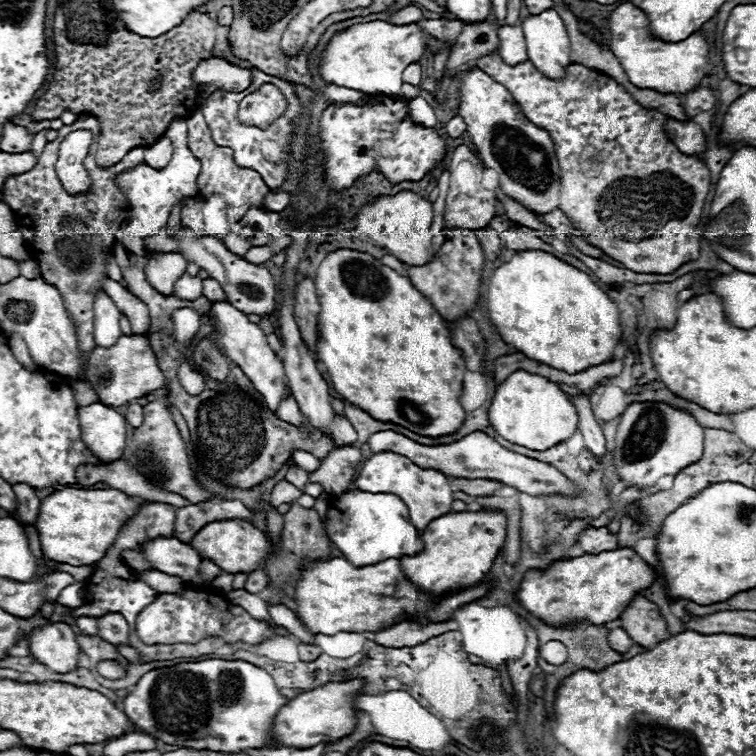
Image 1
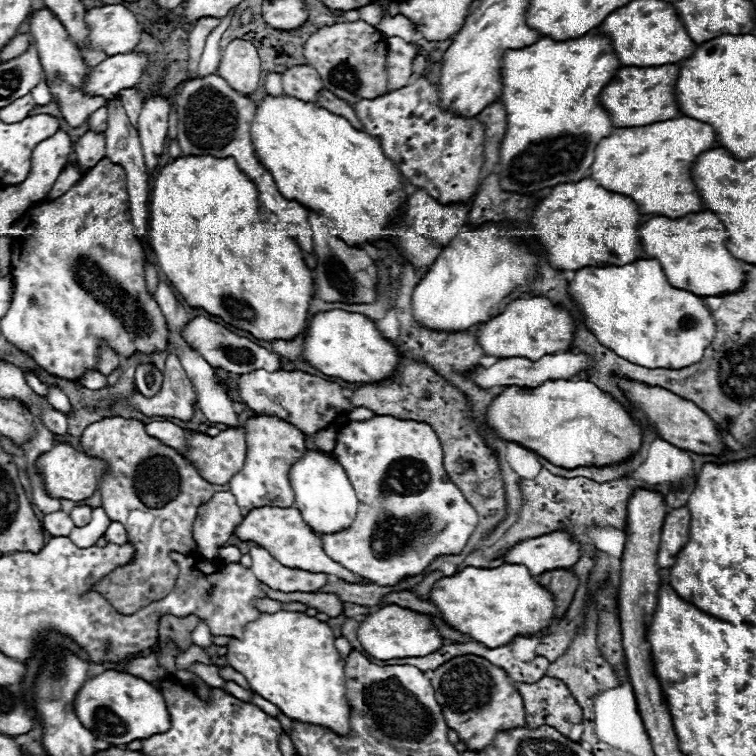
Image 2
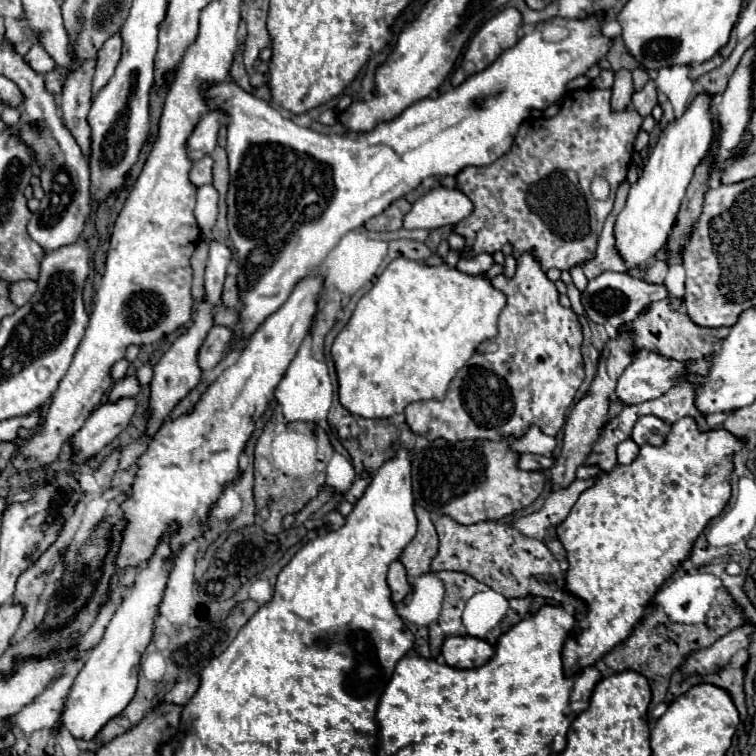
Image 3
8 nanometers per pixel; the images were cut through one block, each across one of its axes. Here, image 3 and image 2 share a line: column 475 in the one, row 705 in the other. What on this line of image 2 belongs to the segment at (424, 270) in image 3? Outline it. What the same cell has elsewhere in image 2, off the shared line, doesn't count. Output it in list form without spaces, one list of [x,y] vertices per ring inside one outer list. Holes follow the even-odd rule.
[[[264,612],[244,628],[240,640],[230,640],[228,666],[248,680],[250,690],[276,704],[284,716],[314,726],[326,726],[338,736],[350,734],[344,662],[334,646],[334,632],[328,624],[304,612]]]

